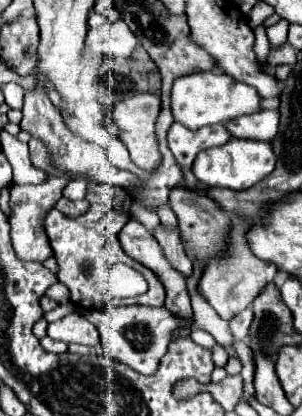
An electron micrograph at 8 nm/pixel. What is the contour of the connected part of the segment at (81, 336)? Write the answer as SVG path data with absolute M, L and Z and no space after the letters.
M68 314L56 322L48 324L48 336L54 340L62 342L76 342L76 344L86 344L86 346L98 346L100 336L98 330L92 322L88 322L80 314Z

